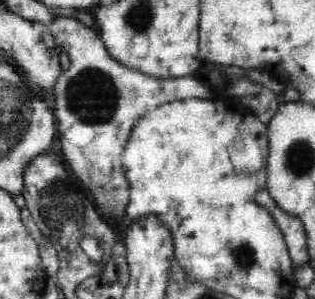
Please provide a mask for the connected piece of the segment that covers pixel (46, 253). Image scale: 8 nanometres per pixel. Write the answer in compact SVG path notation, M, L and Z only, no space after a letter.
M26 208L20 210L21 220L29 234L35 240L35 243L39 246L40 256L41 256L41 266L40 268L45 272L45 277L47 280L55 280L58 276L58 270L60 266L60 259L57 250L53 247L53 244L43 237L41 230L36 224L36 221L31 216Z

